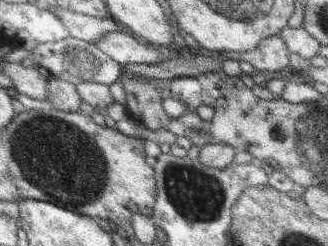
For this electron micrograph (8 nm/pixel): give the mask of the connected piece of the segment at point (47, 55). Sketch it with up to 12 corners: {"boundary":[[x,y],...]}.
{"boundary":[[69,36],[38,44],[47,80],[112,85],[122,68],[94,44]]}

